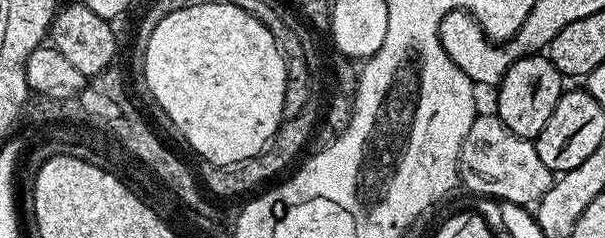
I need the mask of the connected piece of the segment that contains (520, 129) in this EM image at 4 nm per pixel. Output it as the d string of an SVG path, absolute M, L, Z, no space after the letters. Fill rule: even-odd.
M534 54L517 60L502 78L497 93L495 114L517 136L535 138L547 126L547 118L555 110L563 91L563 77L548 55Z

